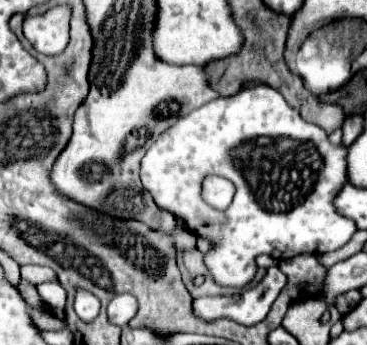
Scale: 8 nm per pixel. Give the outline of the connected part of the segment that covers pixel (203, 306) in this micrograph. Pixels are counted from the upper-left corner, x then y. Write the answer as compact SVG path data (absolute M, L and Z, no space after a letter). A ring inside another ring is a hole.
M273 265L267 275L253 289L243 291L233 297L199 297L193 301L193 315L205 321L213 319L233 319L241 325L255 325L265 319L279 291L287 285L285 273Z

